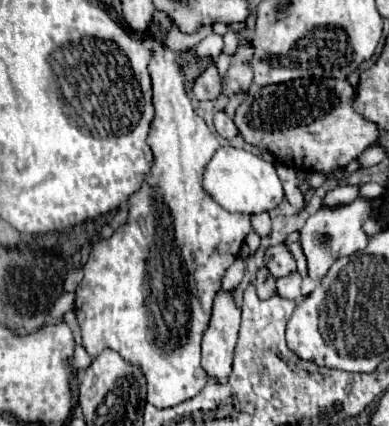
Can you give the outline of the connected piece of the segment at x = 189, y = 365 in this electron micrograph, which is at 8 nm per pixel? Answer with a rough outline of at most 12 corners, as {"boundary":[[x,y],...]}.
{"boundary":[[152,35],[154,165],[76,287],[82,345],[148,403],[208,383],[200,343],[250,215]]}

